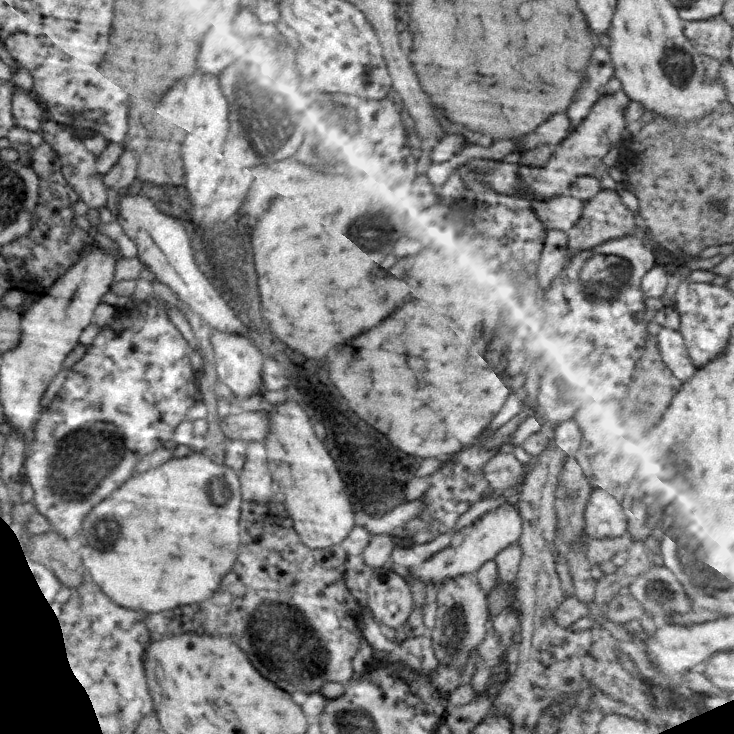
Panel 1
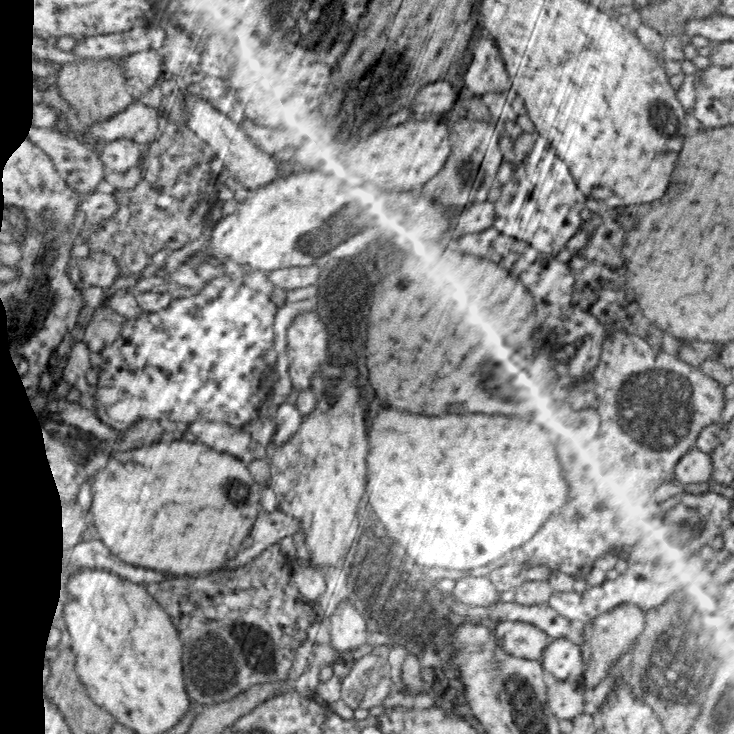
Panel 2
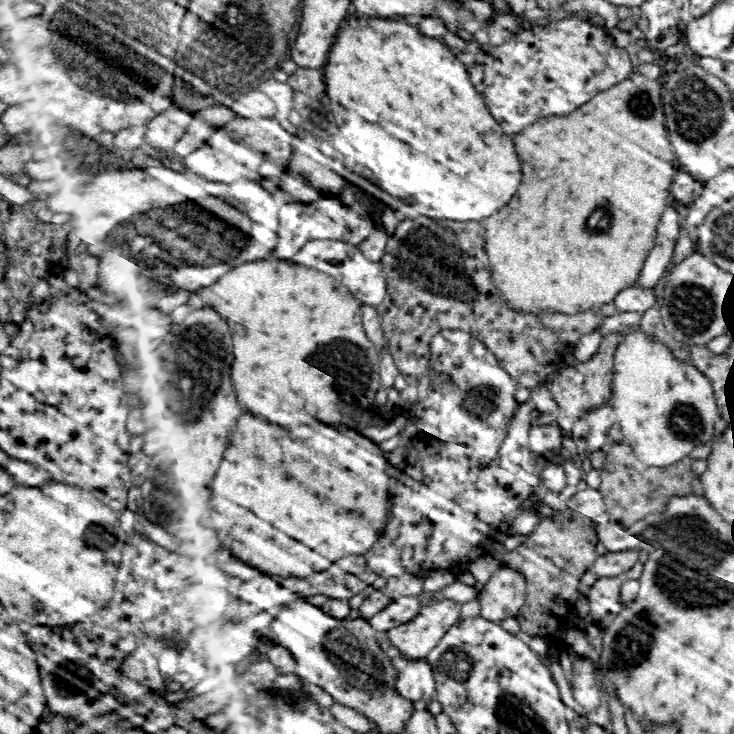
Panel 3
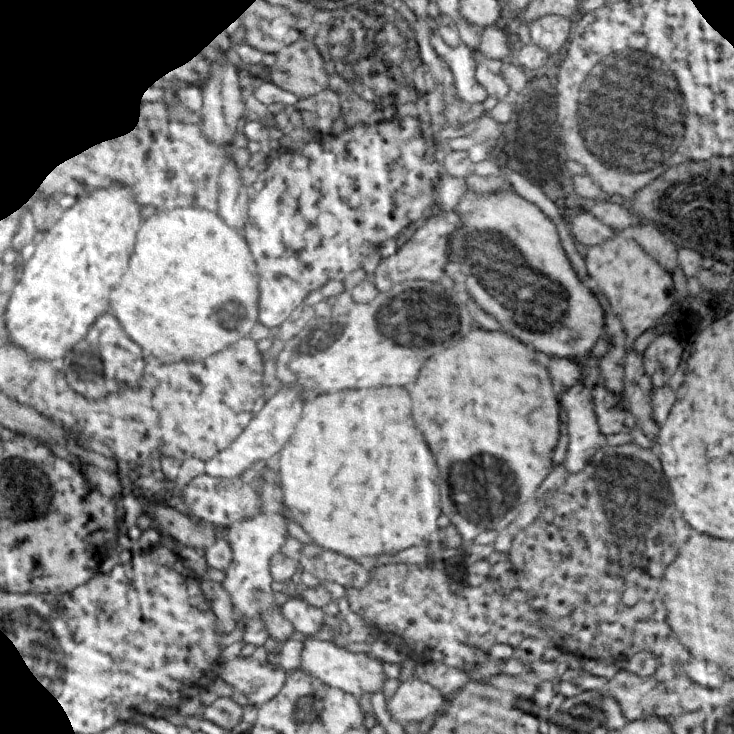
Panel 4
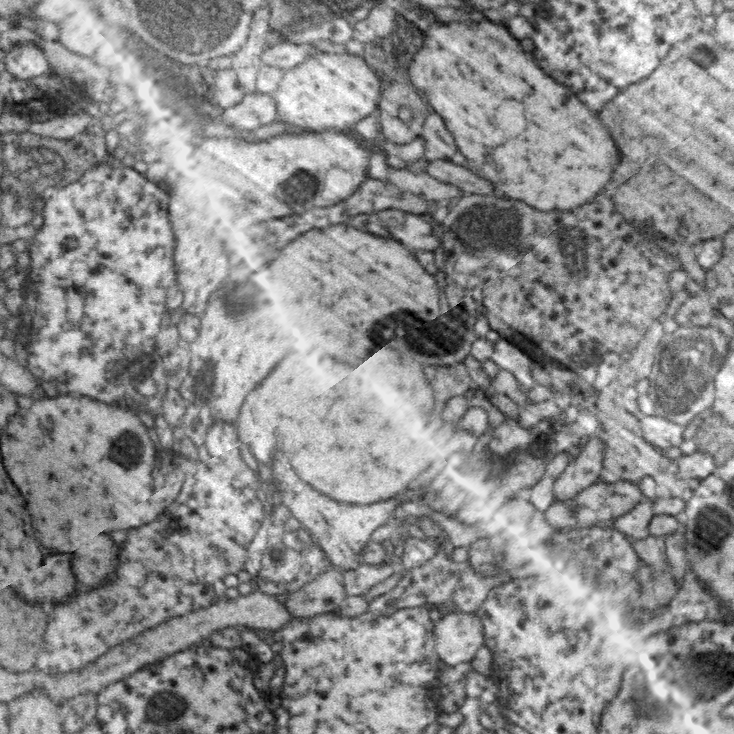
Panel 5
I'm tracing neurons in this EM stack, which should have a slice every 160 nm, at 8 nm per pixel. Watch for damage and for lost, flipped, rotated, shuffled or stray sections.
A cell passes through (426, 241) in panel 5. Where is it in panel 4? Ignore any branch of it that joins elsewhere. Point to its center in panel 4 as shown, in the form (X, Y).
(585, 438)

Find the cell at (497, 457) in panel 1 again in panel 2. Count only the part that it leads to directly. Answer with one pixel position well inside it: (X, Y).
(471, 590)

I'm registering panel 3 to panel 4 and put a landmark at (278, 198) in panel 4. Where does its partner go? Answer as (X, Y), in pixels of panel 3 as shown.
(22, 423)

